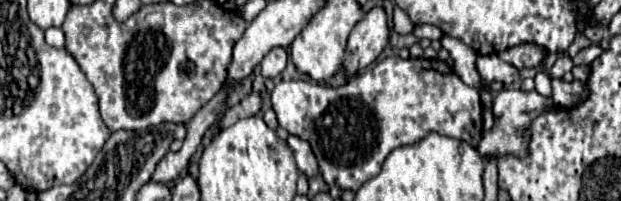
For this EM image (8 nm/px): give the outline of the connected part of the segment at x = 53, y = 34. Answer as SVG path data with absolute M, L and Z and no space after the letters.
M48 28L46 30L46 42L54 48L62 48L64 46L64 32L60 28Z

